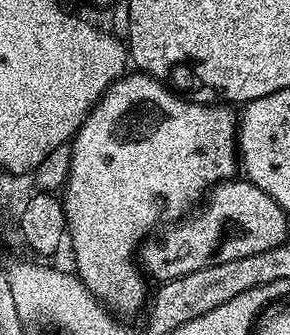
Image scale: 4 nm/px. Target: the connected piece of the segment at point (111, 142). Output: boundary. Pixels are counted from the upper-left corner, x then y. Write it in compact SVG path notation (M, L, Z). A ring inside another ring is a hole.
M126 73L121 76L121 78L117 79L108 87L104 93L101 94L100 99L98 99L97 104L92 107L89 111L89 116L83 121L83 125L77 130L76 135L73 136L71 140L71 159L70 159L70 169L69 175L65 179L65 184L63 186L63 202L65 205L65 229L67 232L67 243L68 246L73 246L73 263L77 266L75 269L75 275L78 279L81 279L82 284L100 302L104 304L105 307L109 309L109 311L116 313L118 316L124 317L123 315L133 315L136 313L137 310L144 308L147 303L147 295L145 299L145 279L146 276L143 274L142 268L138 266L135 262L135 256L138 254L139 248L143 242L143 240L154 234L158 229L164 228L166 225L172 225L188 216L190 212L194 210L208 196L209 192L213 190L214 187L217 186L218 183L226 182L234 176L238 174L239 171L239 119L238 116L235 114L234 108L229 105L222 105L220 102L217 103L192 103L189 99L184 99L181 95L176 95L173 91L168 91L167 88L164 87L162 80L160 78L154 77L152 75L147 75L144 73Z

